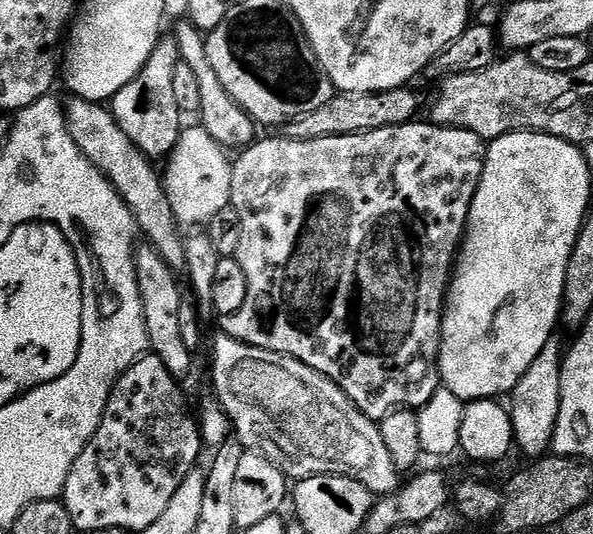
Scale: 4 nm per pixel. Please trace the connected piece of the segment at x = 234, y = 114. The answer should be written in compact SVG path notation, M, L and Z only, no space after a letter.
M182 21L174 31L171 31L171 35L177 41L177 53L180 62L186 63L191 69L195 69L195 73L199 77L200 127L219 146L226 149L232 149L232 147L244 149L251 146L259 135L258 124L254 123L251 116L225 92L219 77L215 77L215 69L211 69L211 61L207 61L206 36L199 29L195 29L193 23L188 21Z

